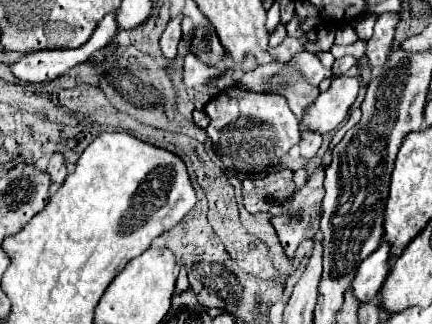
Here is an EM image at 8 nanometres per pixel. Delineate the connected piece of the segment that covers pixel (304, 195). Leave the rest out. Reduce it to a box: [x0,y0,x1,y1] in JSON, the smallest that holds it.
[271,167,323,257]

